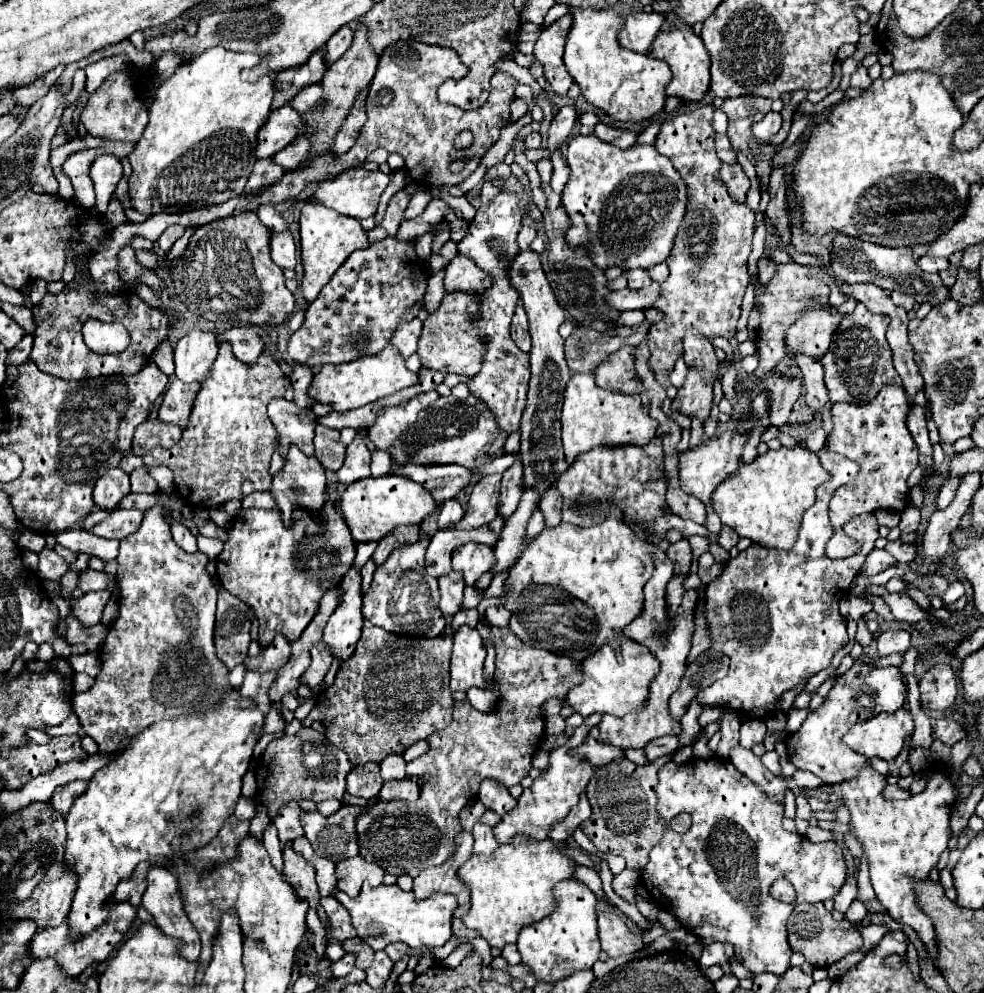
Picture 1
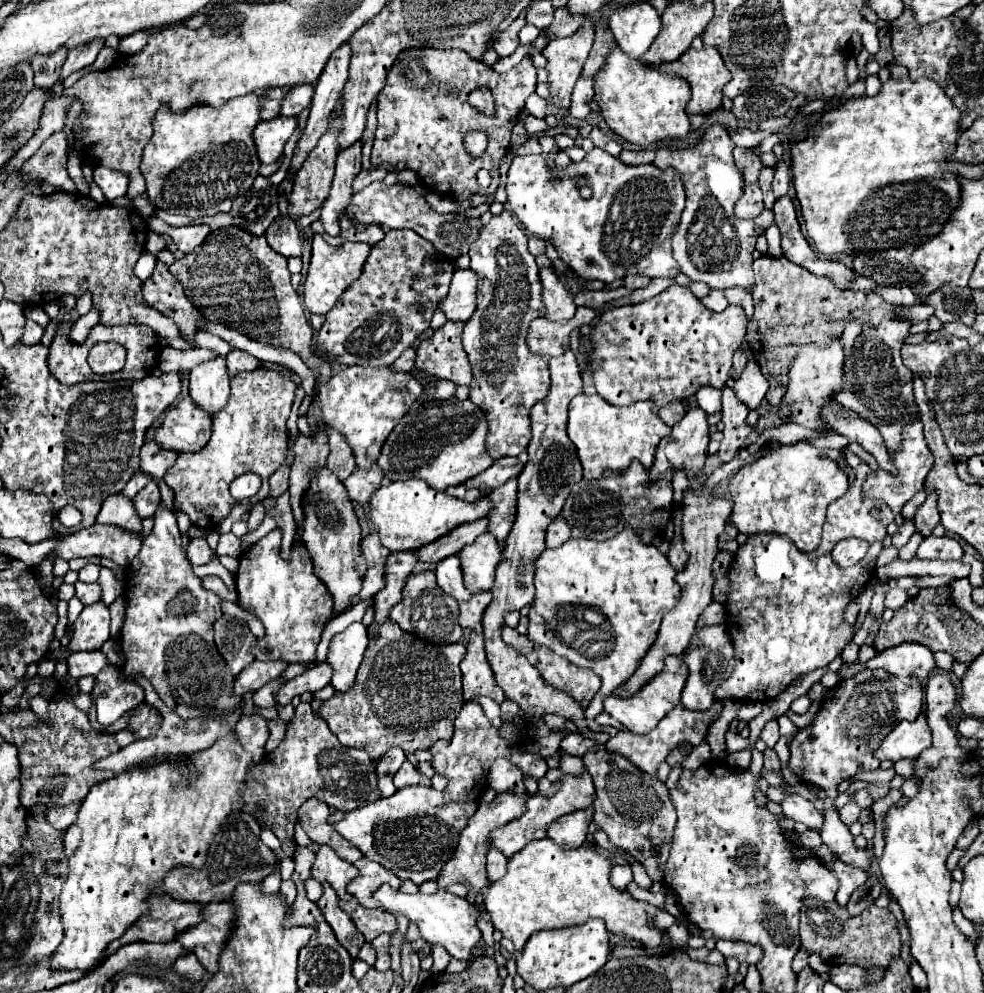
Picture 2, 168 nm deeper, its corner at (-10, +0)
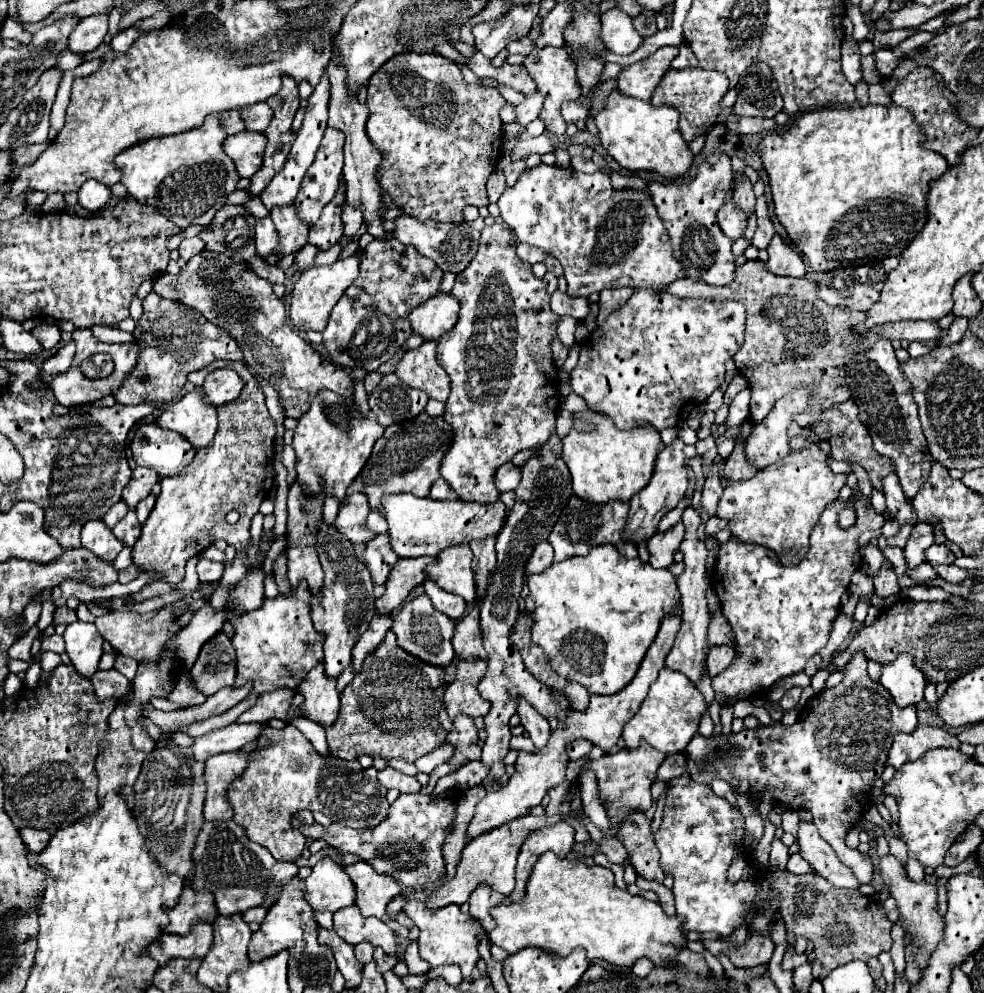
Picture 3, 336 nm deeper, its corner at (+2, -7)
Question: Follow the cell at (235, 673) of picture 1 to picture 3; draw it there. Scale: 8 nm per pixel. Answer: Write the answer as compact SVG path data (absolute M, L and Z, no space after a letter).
M286 724L282 730L274 730L266 726L258 736L260 748L250 754L250 764L246 772L228 786L228 800L234 810L234 820L246 828L246 836L252 842L268 848L268 852L278 862L296 862L305 848L306 838L297 829L292 828L291 816L296 810L318 810L330 816L334 822L352 826L352 828L372 828L386 818L386 808L390 808L386 800L386 790L378 784L378 770L364 770L358 760L342 760L336 756L322 756L314 750L312 742L292 724Z

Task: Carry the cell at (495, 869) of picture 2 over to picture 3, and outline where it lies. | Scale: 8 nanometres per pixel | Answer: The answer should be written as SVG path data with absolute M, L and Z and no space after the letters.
M482 884L478 886L472 894L470 894L470 916L476 918L486 930L494 928L494 920L490 920L490 914L488 910L494 906L494 904L500 904L504 900L502 894L498 894L496 890L492 890L488 884Z

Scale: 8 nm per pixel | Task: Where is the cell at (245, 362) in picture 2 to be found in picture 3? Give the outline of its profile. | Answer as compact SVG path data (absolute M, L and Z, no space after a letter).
M230 368L214 370L204 380L208 402L214 404L214 406L220 406L220 404L226 404L230 400L236 400L240 390L242 390L242 386L244 384L242 384L240 376Z

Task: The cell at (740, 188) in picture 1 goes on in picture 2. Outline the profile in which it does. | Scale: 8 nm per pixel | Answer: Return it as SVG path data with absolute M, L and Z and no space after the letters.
M746 185L744 195L738 199L736 209L734 209L736 217L754 219L762 211L764 211L764 205L762 205L762 191L760 191L760 187L758 185Z

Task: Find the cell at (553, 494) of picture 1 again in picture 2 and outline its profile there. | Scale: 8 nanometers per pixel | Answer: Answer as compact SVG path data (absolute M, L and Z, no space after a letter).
M558 515L558 517L556 517L556 519L550 523L550 527L548 527L548 535L546 535L546 547L556 549L558 545L566 543L568 539L570 539L570 527L566 525L564 517L562 517L562 515Z

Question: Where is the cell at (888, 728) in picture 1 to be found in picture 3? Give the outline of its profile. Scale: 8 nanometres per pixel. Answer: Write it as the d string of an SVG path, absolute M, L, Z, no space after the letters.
M918 726L910 734L898 732L898 734L894 734L894 742L888 752L886 764L892 764L898 770L902 764L920 758L926 750L940 748L940 746L958 748L960 742L956 736L952 736L946 730L936 728L936 726Z

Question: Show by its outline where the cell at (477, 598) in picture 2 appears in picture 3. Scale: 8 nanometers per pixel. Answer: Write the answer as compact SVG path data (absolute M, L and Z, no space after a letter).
M474 606L468 614L464 614L454 628L452 638L454 650L458 658L486 658L486 650L482 646L482 636L478 636L478 606Z

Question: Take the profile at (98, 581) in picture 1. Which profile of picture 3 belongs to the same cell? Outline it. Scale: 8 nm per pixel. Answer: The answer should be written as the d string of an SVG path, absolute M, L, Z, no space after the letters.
M68 606L56 608L56 612L54 612L54 624L72 624L74 620L78 620L78 618L76 618L76 612L72 608L68 608Z

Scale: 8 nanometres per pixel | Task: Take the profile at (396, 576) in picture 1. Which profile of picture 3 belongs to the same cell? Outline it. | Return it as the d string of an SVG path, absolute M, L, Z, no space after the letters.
M424 594L402 604L402 610L394 616L390 630L396 634L400 648L404 648L406 652L410 652L412 656L416 656L424 662L448 666L454 660L454 648L450 642L452 632L454 632L454 620L448 618L446 614L434 610L434 606L430 604L430 598L426 598Z

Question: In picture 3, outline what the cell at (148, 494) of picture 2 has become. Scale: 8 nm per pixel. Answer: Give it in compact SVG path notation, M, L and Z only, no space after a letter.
M128 510L128 514L112 528L114 536L118 536L118 540L122 540L126 546L132 546L138 540L140 530L142 530L142 524L136 518L136 510Z

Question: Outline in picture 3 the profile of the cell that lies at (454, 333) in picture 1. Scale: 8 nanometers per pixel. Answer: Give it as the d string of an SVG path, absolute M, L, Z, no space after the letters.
M426 340L416 350L408 350L396 366L398 378L428 392L430 398L446 400L450 394L450 378L436 360L436 340Z

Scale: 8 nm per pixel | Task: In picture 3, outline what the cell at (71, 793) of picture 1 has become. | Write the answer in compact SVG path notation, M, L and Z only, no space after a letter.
M22 828L20 836L24 840L24 844L32 850L32 852L42 852L46 848L46 844L50 842L50 832L48 830L38 830L38 828Z

